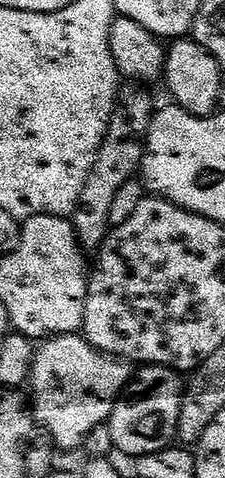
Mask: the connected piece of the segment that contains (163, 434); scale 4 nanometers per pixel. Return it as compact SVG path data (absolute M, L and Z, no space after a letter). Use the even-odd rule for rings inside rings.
M145 365L132 376L109 415L111 441L118 452L140 457L164 451L174 442L179 425L183 379L171 367Z

